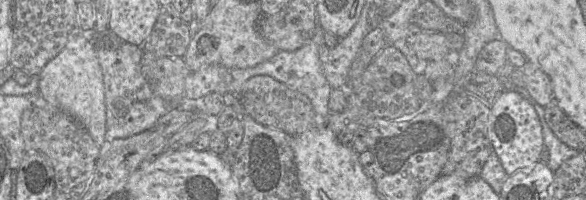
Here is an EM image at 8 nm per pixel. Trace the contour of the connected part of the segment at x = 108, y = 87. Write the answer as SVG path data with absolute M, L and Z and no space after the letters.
M124 42L118 49L96 48L103 74L106 102L106 140L128 138L154 128L170 109L176 108L157 95L142 74L142 46Z

